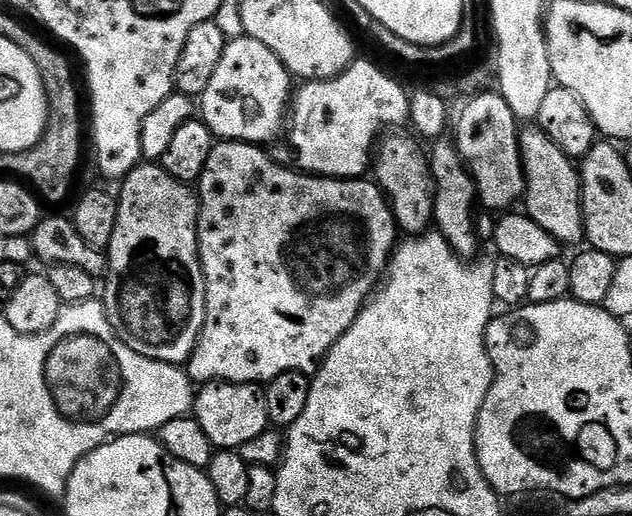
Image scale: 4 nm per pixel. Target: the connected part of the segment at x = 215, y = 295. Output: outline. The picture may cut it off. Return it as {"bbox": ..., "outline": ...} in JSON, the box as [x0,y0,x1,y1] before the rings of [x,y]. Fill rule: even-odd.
{"bbox":[186,140,398,384],"outline":[[[220,140],[213,145],[210,152],[210,160],[206,160],[206,168],[202,172],[198,183],[198,201],[200,203],[200,219],[196,221],[196,232],[200,236],[200,263],[204,269],[204,283],[206,284],[206,312],[204,313],[204,327],[200,333],[200,339],[196,345],[196,350],[192,353],[192,357],[186,363],[186,373],[193,383],[207,384],[210,382],[250,382],[253,384],[266,384],[270,380],[274,380],[278,376],[282,376],[286,372],[298,372],[299,374],[311,375],[317,369],[319,363],[324,361],[324,357],[330,352],[330,348],[334,348],[336,341],[347,332],[350,324],[354,324],[354,320],[360,314],[361,308],[368,303],[369,298],[376,293],[381,281],[382,275],[388,269],[388,259],[392,256],[392,251],[398,245],[398,227],[396,218],[392,215],[392,207],[388,205],[388,200],[384,196],[384,191],[376,185],[372,180],[361,180],[358,178],[322,178],[305,174],[295,168],[289,168],[287,165],[279,166],[274,159],[268,154],[263,154],[261,147],[256,144],[247,142],[229,142]]]}

